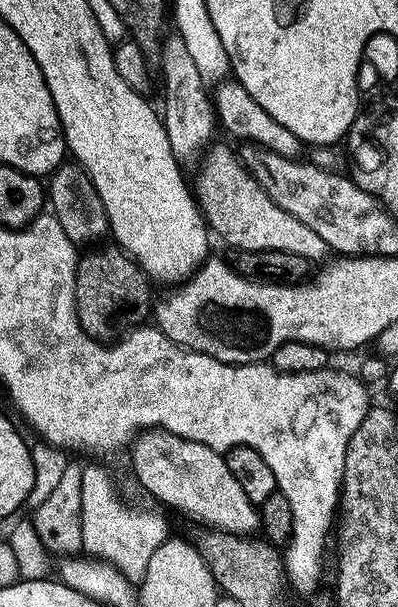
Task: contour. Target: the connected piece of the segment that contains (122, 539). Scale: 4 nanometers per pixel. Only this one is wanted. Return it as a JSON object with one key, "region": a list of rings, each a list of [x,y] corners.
{"region":[[[111,487],[111,496],[95,496],[95,492],[91,492],[91,504],[87,504],[87,500],[81,500],[81,538],[83,539],[83,552],[113,565],[116,570],[122,572],[123,575],[132,582],[142,581],[143,572],[149,566],[149,558],[153,558],[153,550],[157,550],[157,546],[162,544],[164,540],[168,539],[168,536],[167,520],[161,513],[150,512],[147,508],[130,508],[130,506],[122,500],[122,495],[118,487]]]}

